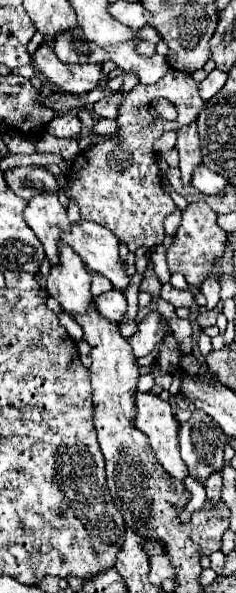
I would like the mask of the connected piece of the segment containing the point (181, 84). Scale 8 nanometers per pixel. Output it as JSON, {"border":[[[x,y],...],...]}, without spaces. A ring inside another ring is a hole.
{"border":[[[169,69],[165,77],[161,77],[153,85],[137,85],[133,91],[125,95],[125,99],[119,103],[119,115],[117,115],[117,133],[111,139],[103,139],[95,147],[83,151],[71,165],[71,171],[67,173],[67,195],[79,205],[81,217],[87,221],[95,221],[103,227],[107,227],[119,243],[125,243],[129,251],[137,251],[139,247],[155,247],[163,243],[165,229],[163,229],[163,219],[175,209],[175,203],[171,197],[165,193],[161,187],[161,171],[159,171],[159,155],[153,149],[153,143],[157,137],[161,137],[165,131],[178,130],[181,125],[188,125],[196,121],[197,111],[203,109],[203,101],[197,95],[197,83],[193,81],[191,75],[183,75],[181,71]],[[155,97],[165,97],[170,102],[177,105],[178,118],[174,122],[164,119],[155,119],[149,115],[149,105]]]}

